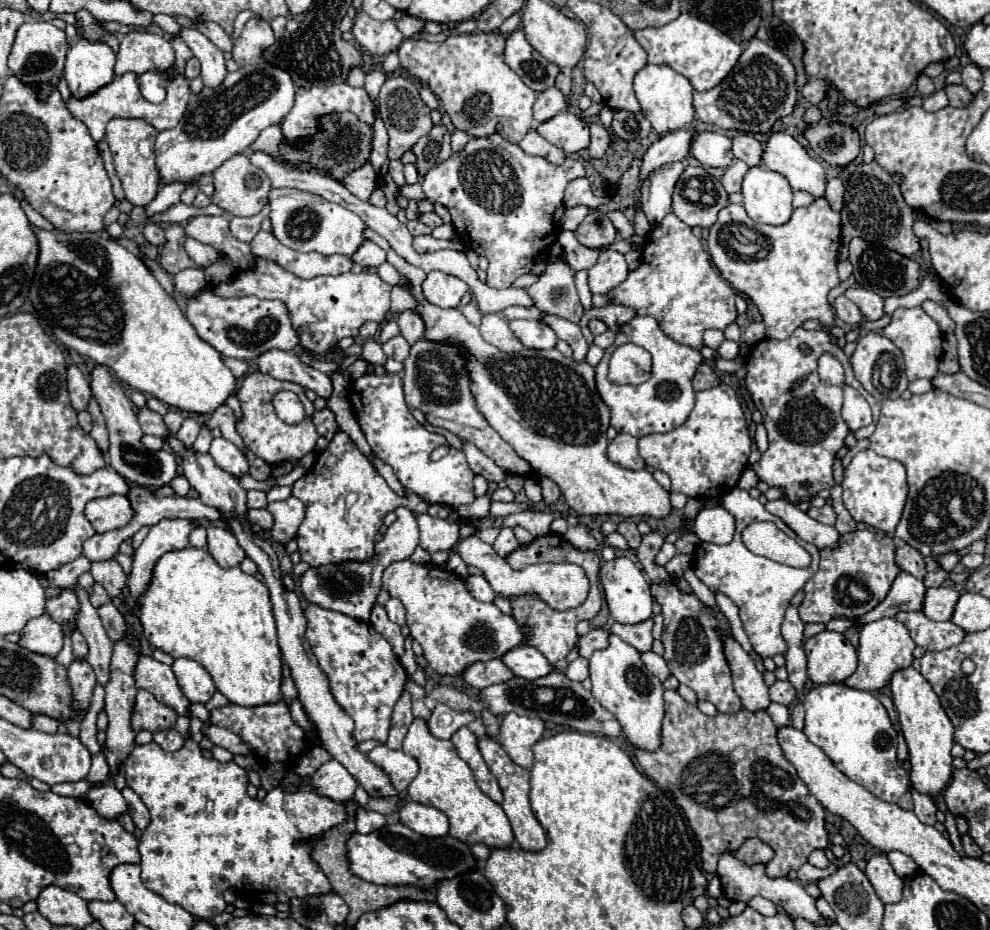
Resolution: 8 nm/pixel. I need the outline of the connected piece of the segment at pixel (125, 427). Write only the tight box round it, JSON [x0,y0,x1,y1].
[91,365,177,489]

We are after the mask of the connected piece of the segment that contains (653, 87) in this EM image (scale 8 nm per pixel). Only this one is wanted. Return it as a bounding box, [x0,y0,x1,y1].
[633,63,695,135]

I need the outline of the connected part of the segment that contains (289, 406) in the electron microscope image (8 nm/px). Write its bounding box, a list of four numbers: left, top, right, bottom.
[273,391,305,425]

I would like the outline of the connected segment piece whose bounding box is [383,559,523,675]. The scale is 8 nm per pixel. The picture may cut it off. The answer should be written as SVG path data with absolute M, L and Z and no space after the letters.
M409 559L391 563L383 573L383 589L389 591L389 597L397 597L405 609L407 609L407 627L411 631L411 637L421 643L423 655L429 661L429 665L443 675L459 675L467 665L475 661L489 661L503 657L509 649L521 645L521 629L513 621L513 617L499 611L495 603L481 603L471 597L465 583L455 577L447 569L439 569L431 563L417 565Z

